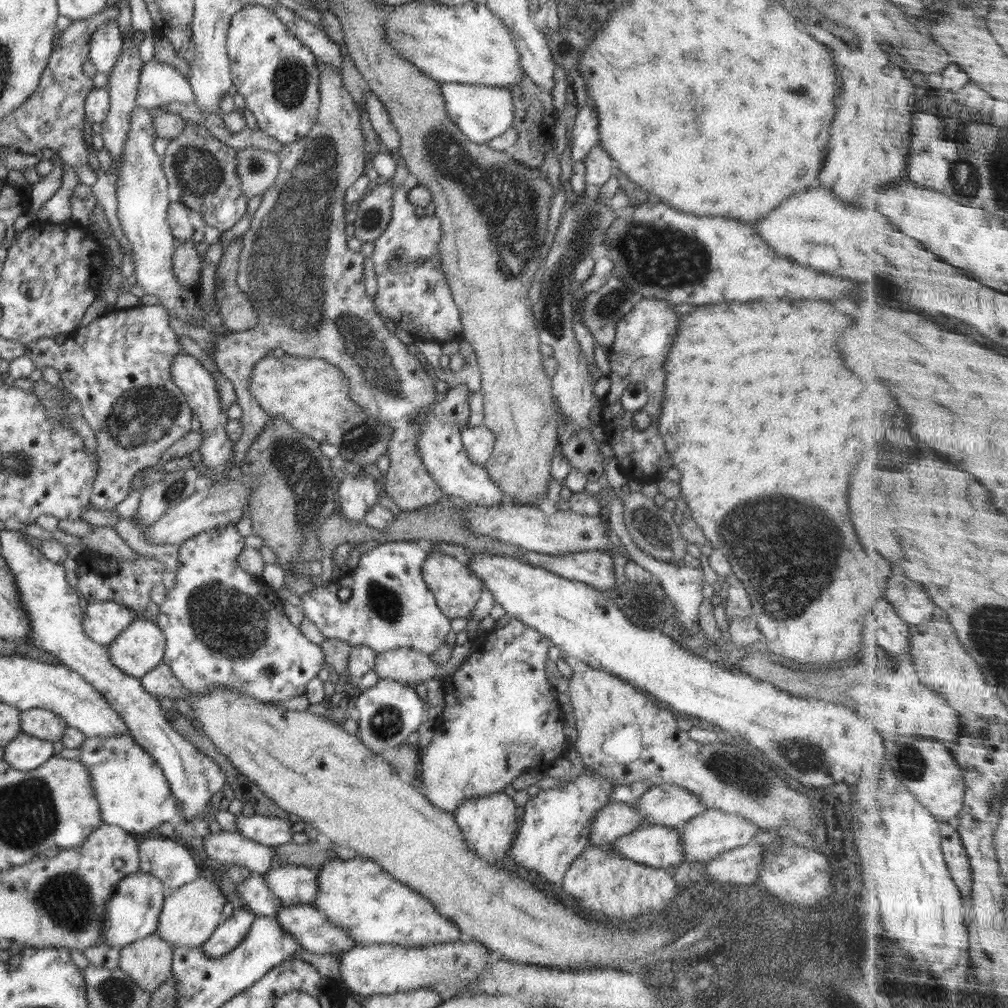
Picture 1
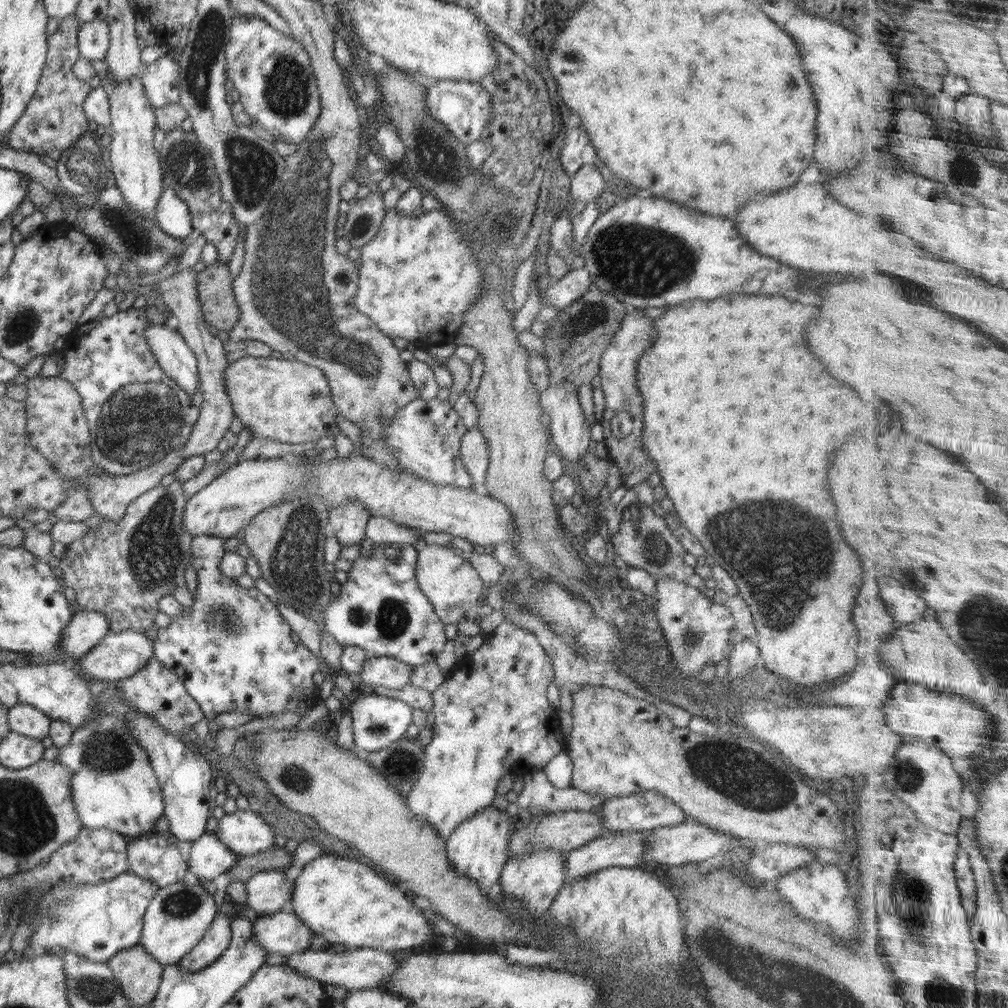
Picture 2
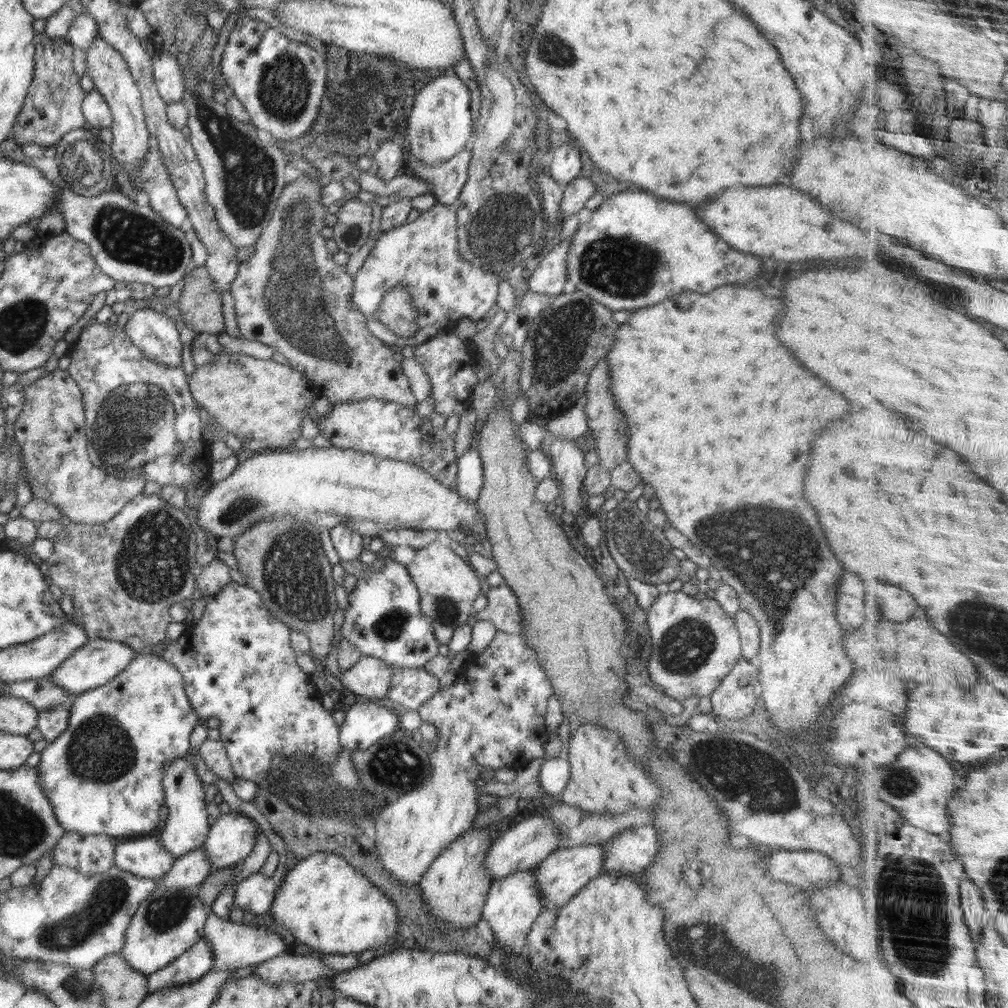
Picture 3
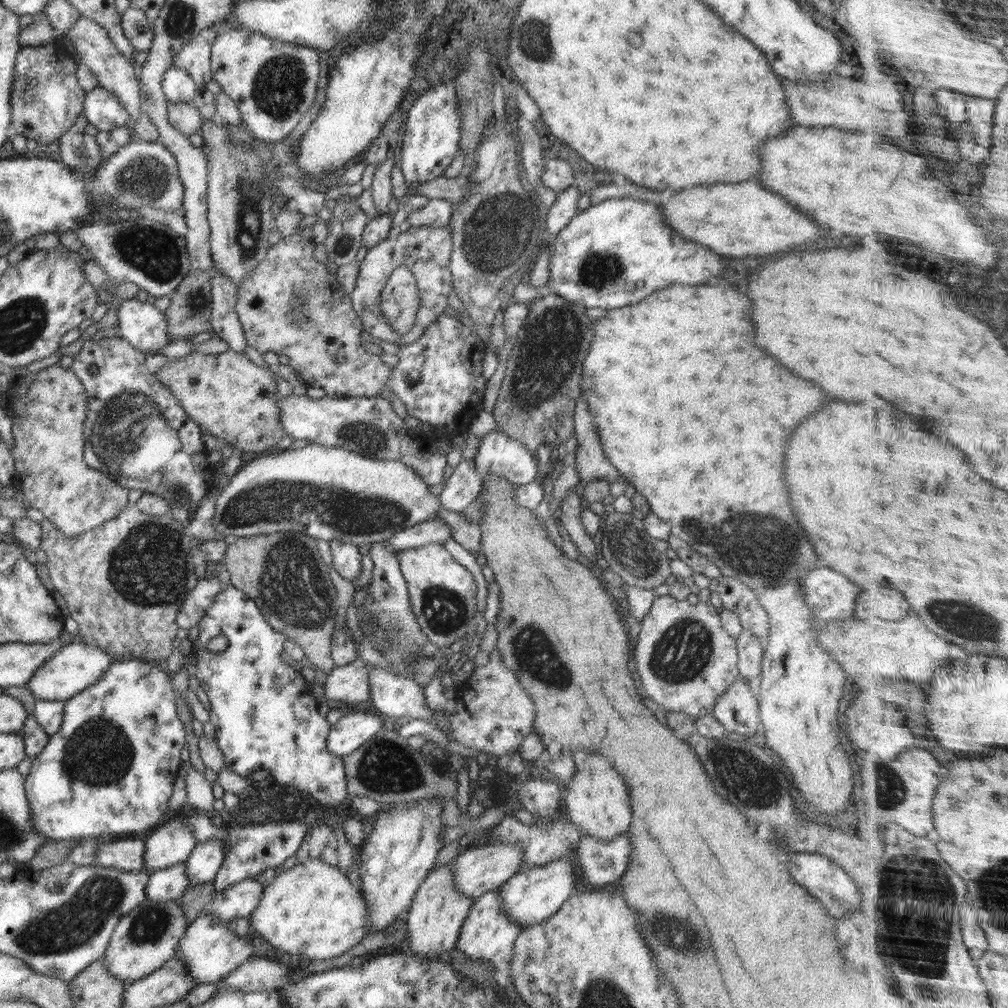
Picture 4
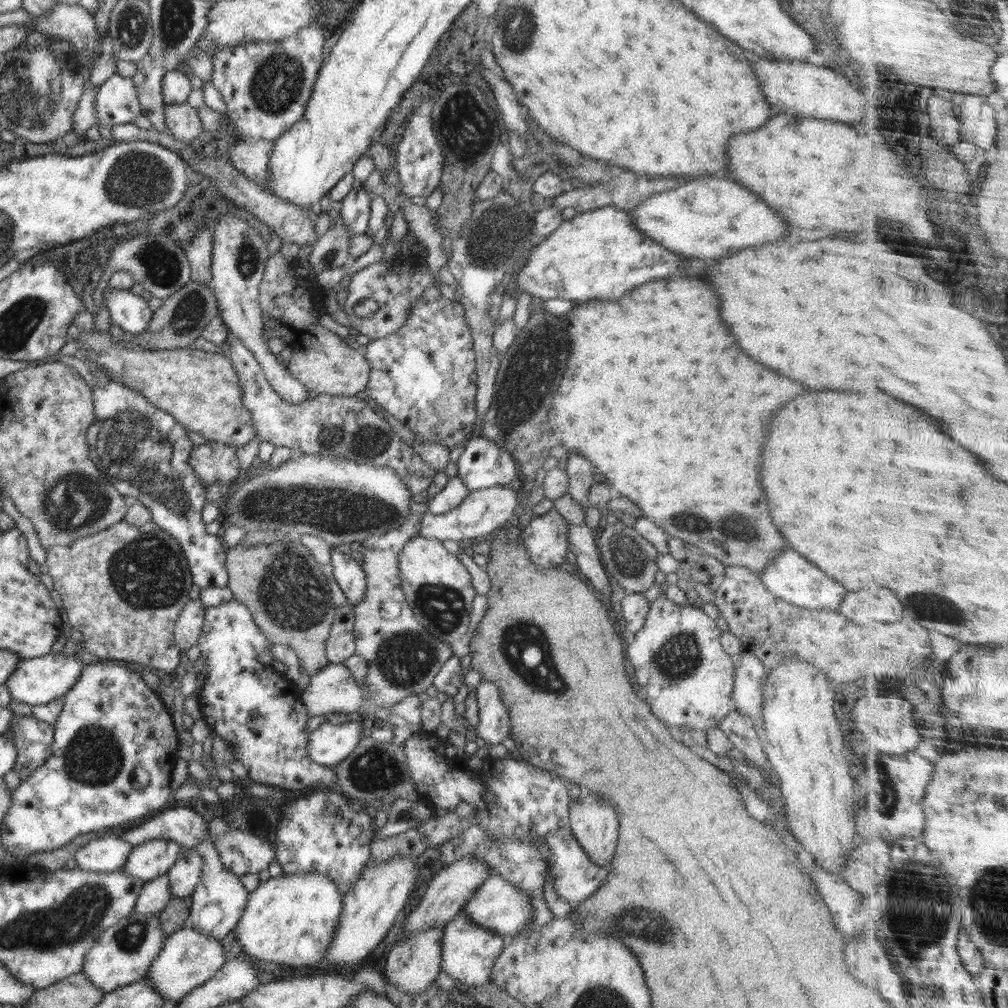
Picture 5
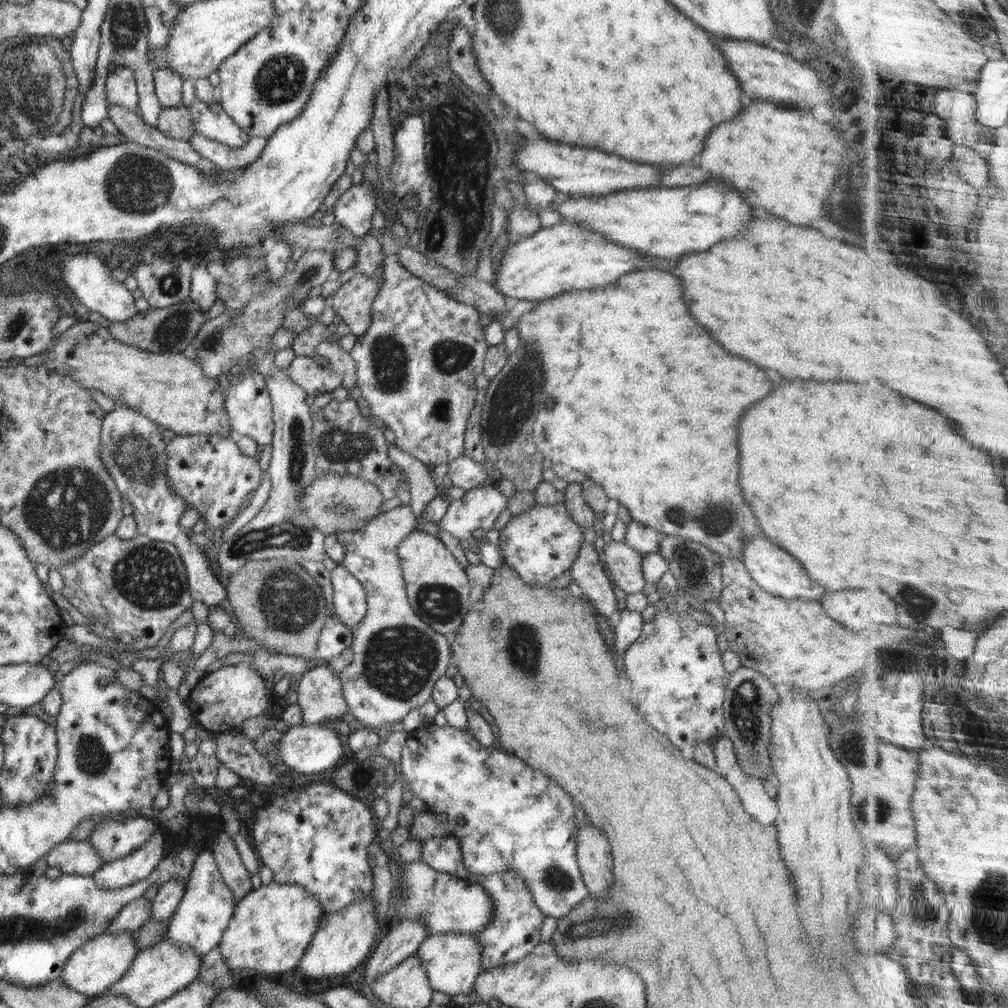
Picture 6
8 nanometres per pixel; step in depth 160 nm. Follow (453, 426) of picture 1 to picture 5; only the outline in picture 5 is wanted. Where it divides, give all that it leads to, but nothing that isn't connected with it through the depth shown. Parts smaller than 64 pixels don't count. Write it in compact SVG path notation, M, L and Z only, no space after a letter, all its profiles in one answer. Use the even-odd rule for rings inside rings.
M227 330L226 341L232 344L228 350L229 359L240 383L242 404L252 415L252 425L260 442L266 441L276 447L299 450L302 454L336 457L348 459L352 463L391 468L407 484L411 496L424 492L430 486L436 469L424 462L412 446L404 443L392 431L385 418L365 401L356 397L318 395L313 400L307 399L302 403L286 403L266 381L260 363L241 340Z

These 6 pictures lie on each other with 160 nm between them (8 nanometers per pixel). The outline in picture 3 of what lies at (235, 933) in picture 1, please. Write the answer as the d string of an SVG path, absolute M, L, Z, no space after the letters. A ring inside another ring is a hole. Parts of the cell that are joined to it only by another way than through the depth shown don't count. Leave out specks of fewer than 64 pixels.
M202 938L182 955L178 955L159 971L147 976L147 989L150 995L177 984L190 984L200 980L213 965L213 950L210 943Z

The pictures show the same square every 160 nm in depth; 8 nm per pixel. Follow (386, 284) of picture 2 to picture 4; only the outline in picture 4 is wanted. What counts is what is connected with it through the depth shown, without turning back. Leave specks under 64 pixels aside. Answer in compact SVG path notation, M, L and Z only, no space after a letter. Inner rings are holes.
M431 226L410 227L408 231L402 231L397 237L390 238L372 245L367 250L366 256L361 261L359 273L356 279L354 291L351 295L351 303L356 316L362 321L363 330L374 338L381 338L386 342L407 345L416 342L424 331L448 308L456 305L454 296L453 277L449 262L452 252L452 235L449 226L432 228ZM398 267L408 267L415 276L419 288L419 309L417 320L413 329L405 335L397 333L383 317L381 311L381 292L386 286L389 276Z

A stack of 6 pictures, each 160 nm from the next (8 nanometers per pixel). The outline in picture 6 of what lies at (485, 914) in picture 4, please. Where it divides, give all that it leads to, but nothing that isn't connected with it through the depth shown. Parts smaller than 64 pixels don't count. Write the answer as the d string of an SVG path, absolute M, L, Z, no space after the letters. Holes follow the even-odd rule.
M443 933L432 934L420 944L415 952L434 991L446 994L471 994L476 977L482 972L481 943L474 934Z

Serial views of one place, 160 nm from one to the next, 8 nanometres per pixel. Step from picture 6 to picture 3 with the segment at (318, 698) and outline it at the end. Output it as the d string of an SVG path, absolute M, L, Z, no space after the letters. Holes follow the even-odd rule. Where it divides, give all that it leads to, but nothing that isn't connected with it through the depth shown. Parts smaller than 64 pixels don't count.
M362 655L356 664L342 673L339 682L343 690L373 701L382 699L388 692L391 676L398 668L391 668L383 660Z

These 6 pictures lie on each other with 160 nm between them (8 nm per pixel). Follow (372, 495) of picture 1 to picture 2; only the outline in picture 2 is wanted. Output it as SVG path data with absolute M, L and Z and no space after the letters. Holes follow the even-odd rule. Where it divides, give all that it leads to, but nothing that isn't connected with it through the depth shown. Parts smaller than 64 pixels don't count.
M347 500L329 511L329 530L343 546L367 542L365 531L371 517L365 504L359 500Z

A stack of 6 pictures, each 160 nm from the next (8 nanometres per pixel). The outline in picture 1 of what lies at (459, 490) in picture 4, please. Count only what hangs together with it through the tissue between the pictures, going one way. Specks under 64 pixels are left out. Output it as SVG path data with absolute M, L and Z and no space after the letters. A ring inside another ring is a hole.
M483 425L461 430L461 441L468 459L474 465L485 466L491 458L495 442L492 431Z

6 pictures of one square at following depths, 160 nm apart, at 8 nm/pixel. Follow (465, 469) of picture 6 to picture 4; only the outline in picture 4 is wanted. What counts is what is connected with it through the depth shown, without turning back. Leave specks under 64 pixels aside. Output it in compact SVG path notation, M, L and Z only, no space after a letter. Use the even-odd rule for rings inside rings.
M495 430L489 431L483 436L480 446L478 446L478 454L474 458L475 469L483 482L489 474L501 476L516 485L524 485L534 480L541 480L541 476L544 473L540 471L536 455L530 453L524 445L516 441L503 432Z

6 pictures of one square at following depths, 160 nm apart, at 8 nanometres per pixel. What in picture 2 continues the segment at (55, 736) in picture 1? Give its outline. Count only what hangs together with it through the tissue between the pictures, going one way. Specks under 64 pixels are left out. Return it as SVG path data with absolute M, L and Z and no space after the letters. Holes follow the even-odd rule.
M12 705L8 709L7 719L10 730L18 734L40 740L49 736L51 718L33 706Z

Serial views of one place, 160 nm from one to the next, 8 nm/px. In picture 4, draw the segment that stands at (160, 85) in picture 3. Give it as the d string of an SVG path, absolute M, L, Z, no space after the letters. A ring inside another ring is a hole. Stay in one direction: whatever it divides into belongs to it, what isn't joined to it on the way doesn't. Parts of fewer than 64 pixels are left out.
M171 66L164 74L162 88L172 103L190 103L198 93L192 77L184 70Z

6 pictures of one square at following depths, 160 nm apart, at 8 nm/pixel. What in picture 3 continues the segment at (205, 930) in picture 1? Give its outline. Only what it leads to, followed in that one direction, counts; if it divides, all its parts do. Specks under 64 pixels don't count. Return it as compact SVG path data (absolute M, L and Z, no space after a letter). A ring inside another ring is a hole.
M158 883L149 899L144 900L134 912L132 924L124 934L121 955L125 962L134 970L151 975L199 942L203 938L210 909L200 903L198 894L199 887L166 889Z

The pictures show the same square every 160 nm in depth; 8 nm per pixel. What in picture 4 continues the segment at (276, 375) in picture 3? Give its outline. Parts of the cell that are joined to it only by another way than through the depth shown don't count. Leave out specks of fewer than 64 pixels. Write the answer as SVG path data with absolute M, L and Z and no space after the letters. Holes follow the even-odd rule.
M228 349L220 354L192 352L186 356L174 357L157 370L157 378L162 385L168 386L172 395L182 404L186 415L194 419L202 431L230 445L238 454L253 456L276 446L280 439L286 436L280 425L280 407L276 404L279 393L277 383L272 378L273 373L272 369L264 369L252 363L245 353Z

